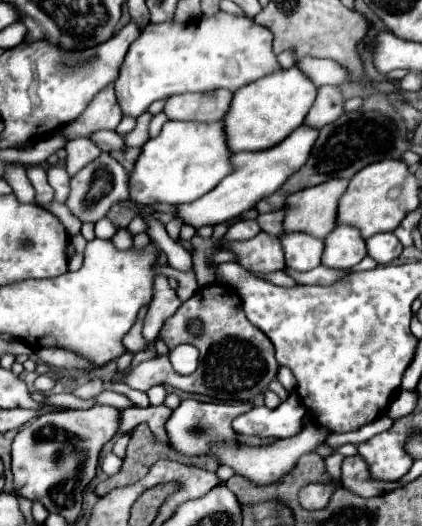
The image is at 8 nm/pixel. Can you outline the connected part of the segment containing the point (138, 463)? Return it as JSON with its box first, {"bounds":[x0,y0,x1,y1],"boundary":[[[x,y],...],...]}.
{"bounds":[96,424,172,496],"boundary":[[[146,424],[136,426],[130,436],[130,444],[126,450],[122,470],[116,476],[100,482],[96,486],[96,494],[102,496],[116,486],[126,486],[130,482],[136,482],[138,478],[142,478],[148,472],[148,468],[156,460],[172,456],[168,450],[170,450],[170,446],[166,446],[164,442],[158,442]]]}

